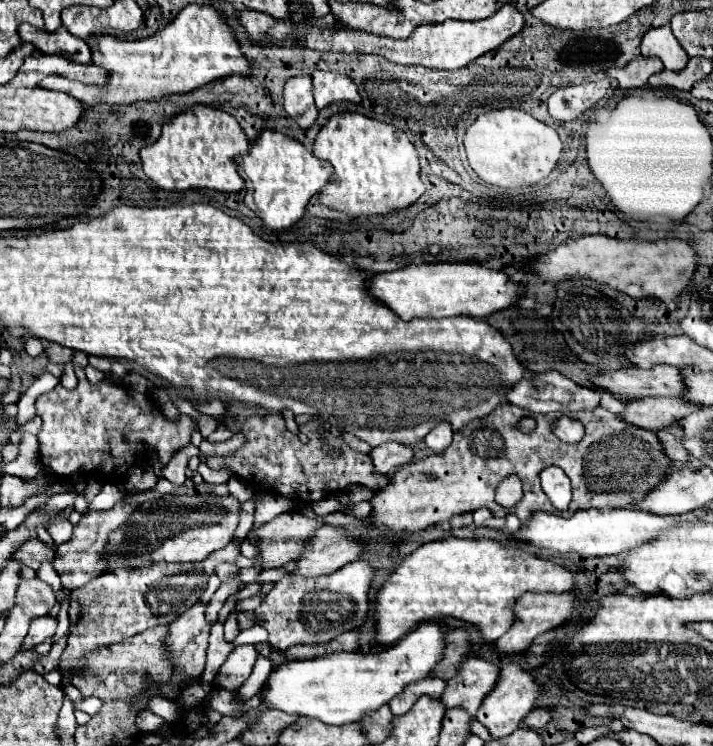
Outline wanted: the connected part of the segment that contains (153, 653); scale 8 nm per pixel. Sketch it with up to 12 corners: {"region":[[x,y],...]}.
{"region":[[158,625],[88,653],[70,683],[102,701],[168,679]]}

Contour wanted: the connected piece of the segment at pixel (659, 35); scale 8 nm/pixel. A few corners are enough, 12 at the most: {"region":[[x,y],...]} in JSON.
{"region":[[670,25],[650,29],[642,55],[658,57],[666,69],[688,63]]}

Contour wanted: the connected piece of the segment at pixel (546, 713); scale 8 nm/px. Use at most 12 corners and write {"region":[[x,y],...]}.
{"region":[[534,709],[526,717],[530,729],[544,729],[554,719],[550,709]]}

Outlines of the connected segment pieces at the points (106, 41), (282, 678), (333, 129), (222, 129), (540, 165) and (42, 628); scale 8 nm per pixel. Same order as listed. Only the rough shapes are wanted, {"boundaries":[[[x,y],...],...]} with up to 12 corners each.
{"boundaries":[[[186,5],[148,39],[92,37],[108,85],[46,77],[88,107],[252,75],[226,15]],[[448,627],[386,649],[276,665],[262,703],[358,721],[428,677]],[[334,115],[314,153],[334,167],[320,203],[392,215],[426,189],[406,133]],[[194,105],[140,151],[164,191],[238,193],[238,121]],[[520,109],[480,115],[464,135],[474,173],[534,185],[562,141]],[[54,617],[30,623],[22,649],[32,649],[56,633]]]}

